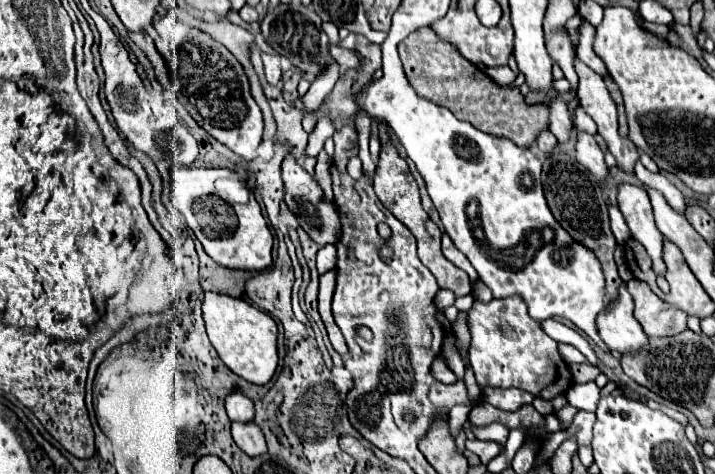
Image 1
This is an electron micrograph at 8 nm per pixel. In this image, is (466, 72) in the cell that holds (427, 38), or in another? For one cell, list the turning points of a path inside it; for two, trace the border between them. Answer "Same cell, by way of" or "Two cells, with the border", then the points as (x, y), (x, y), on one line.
Same cell, by way of (459, 66)

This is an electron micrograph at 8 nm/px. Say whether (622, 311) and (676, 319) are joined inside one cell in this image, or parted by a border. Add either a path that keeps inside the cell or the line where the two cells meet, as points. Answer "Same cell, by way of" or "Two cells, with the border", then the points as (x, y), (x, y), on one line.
Two cells, with the border (625, 286), (634, 300), (635, 318), (643, 325), (643, 330), (645, 330), (650, 338)

